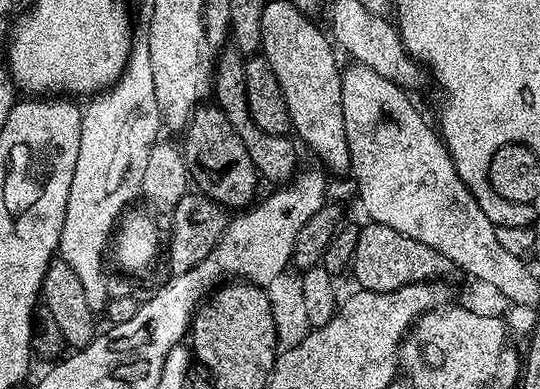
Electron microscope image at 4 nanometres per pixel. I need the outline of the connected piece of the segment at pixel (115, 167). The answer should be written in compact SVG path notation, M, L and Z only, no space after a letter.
M133 44L132 54L128 56L128 62L119 79L108 88L100 90L89 101L92 102L88 106L85 104L80 114L78 163L74 163L74 179L70 179L70 195L66 199L66 219L62 223L58 257L68 263L71 270L78 275L90 308L100 311L109 301L104 251L121 210L127 207L129 201L137 200L142 171L146 171L148 152L162 133L158 101L154 99L154 73L150 67L147 44Z

